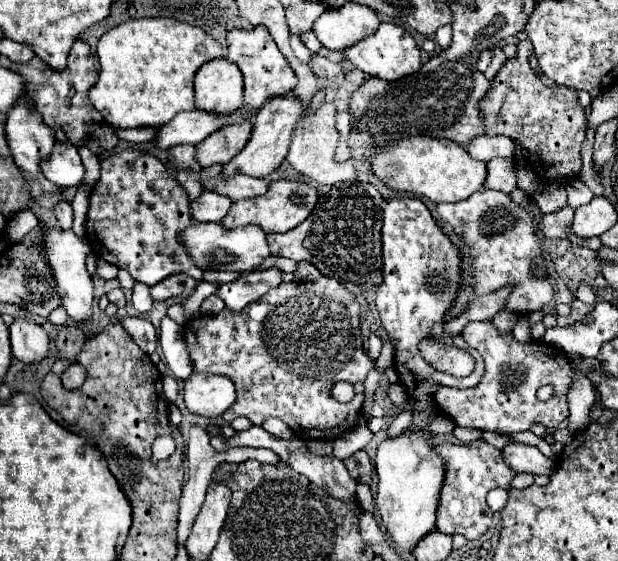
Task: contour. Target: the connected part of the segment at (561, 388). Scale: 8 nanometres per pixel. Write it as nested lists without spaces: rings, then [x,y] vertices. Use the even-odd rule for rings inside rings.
[[[468,322],[462,330],[462,338],[476,348],[484,362],[486,374],[476,388],[454,390],[440,388],[436,402],[440,410],[462,428],[478,428],[498,434],[516,434],[530,430],[532,424],[542,424],[546,430],[556,430],[564,418],[568,418],[568,390],[572,386],[572,366],[566,352],[544,342],[516,342],[512,332],[502,334],[492,322]],[[542,386],[554,386],[550,400],[540,402],[536,390]]]

